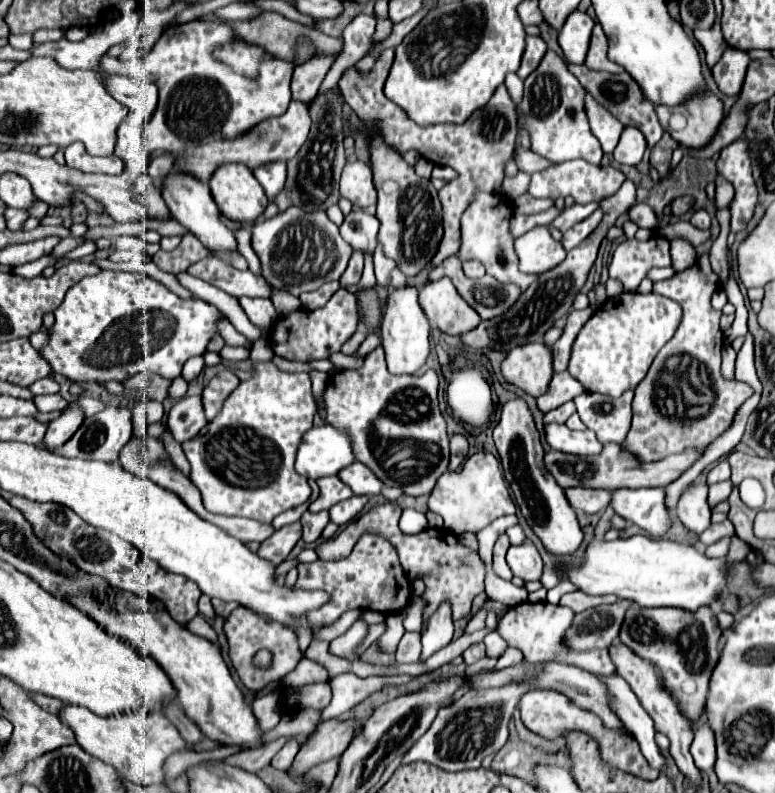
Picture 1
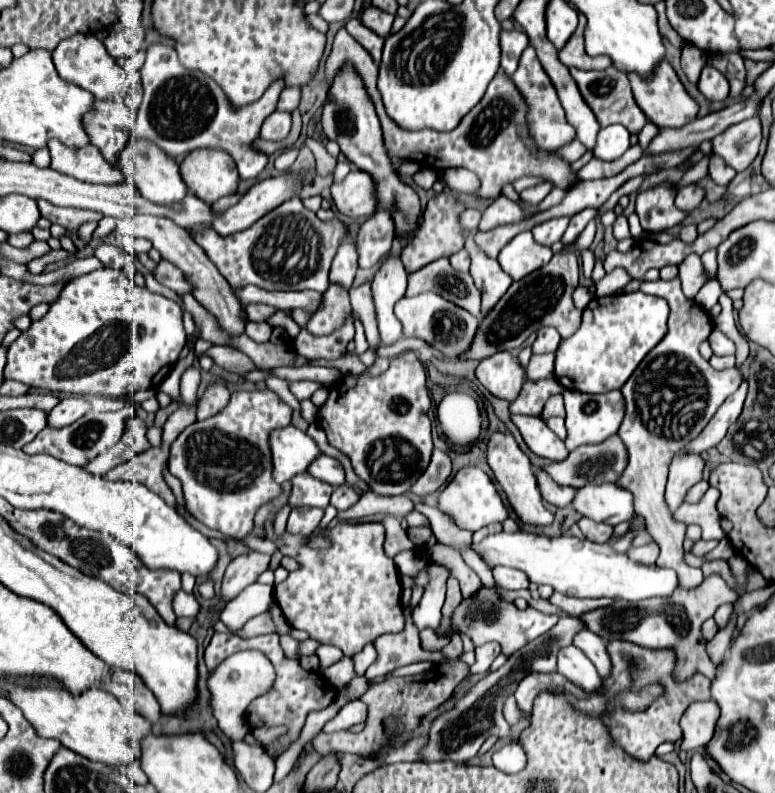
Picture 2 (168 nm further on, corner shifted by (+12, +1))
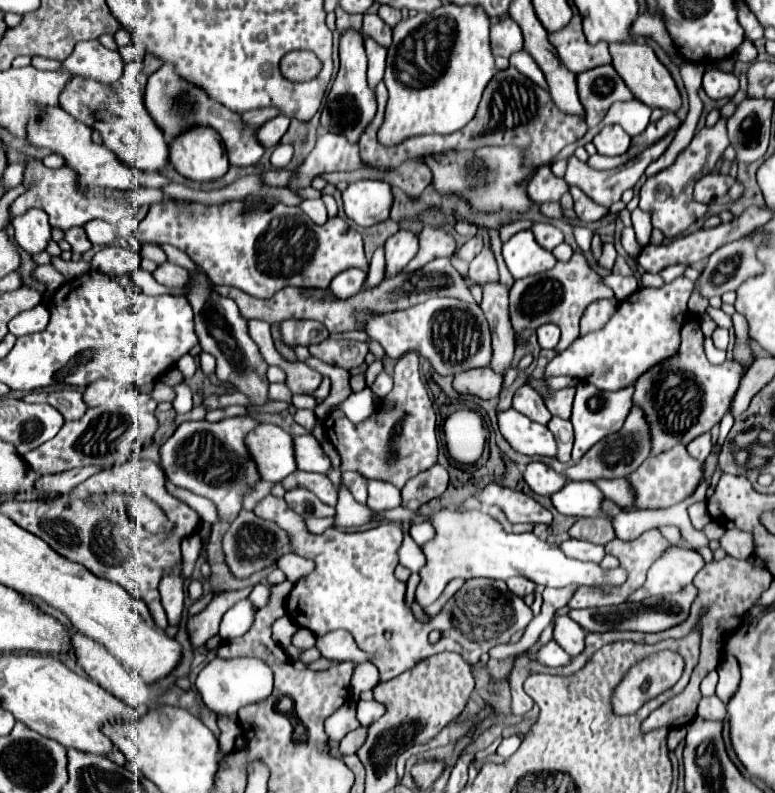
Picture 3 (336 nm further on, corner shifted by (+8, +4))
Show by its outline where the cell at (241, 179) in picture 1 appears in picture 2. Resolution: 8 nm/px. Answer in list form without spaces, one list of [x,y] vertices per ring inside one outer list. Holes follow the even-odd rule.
[[[196,150],[180,162],[180,174],[190,192],[214,204],[224,196],[238,194],[240,176],[234,158],[224,150]]]

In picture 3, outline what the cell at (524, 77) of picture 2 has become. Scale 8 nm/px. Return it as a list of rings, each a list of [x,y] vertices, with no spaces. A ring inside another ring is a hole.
[[[516,51],[510,55],[510,65],[514,65],[520,73],[524,73],[528,79],[532,79],[534,83],[538,83],[540,87],[546,89],[546,79],[540,71],[540,67],[534,63],[534,59],[526,53],[526,51]]]

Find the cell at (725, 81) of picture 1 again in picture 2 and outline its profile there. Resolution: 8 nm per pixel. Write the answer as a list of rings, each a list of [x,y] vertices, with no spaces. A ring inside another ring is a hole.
[[[710,64],[704,66],[698,80],[698,88],[708,100],[724,100],[728,96],[728,80],[724,78],[724,74],[720,74],[720,70]]]

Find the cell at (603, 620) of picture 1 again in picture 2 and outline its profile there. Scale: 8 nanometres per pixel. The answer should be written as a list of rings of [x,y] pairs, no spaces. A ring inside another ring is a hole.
[[[564,616],[558,620],[558,624],[548,630],[544,636],[528,642],[520,652],[512,654],[502,668],[496,672],[486,674],[480,682],[476,682],[460,700],[454,702],[450,710],[444,710],[430,722],[428,730],[428,742],[420,748],[420,760],[422,762],[456,762],[456,764],[466,764],[470,758],[474,758],[484,744],[488,736],[498,736],[504,738],[508,736],[508,722],[502,716],[502,706],[510,694],[518,688],[524,676],[530,672],[556,672],[556,658],[560,648],[566,648],[572,644],[574,636],[584,630],[586,624],[580,618],[570,618]]]

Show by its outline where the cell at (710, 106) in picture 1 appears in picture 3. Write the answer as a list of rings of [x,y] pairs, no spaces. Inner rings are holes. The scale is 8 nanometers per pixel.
[[[622,41],[622,43],[610,43],[608,45],[612,55],[612,67],[618,71],[622,81],[628,85],[632,95],[642,101],[648,107],[660,107],[666,111],[676,111],[680,107],[680,93],[676,89],[676,83],[668,69],[658,61],[652,47],[640,41]]]

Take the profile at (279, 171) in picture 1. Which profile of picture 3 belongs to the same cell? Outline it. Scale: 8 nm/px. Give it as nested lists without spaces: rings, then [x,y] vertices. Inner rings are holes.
[[[168,63],[162,65],[156,73],[150,75],[144,99],[146,99],[146,109],[148,109],[150,117],[162,129],[166,141],[172,141],[174,135],[180,135],[184,129],[190,129],[192,121],[194,121],[194,123],[206,123],[206,125],[214,127],[220,133],[222,143],[224,143],[226,153],[228,153],[228,159],[236,167],[254,165],[254,163],[258,163],[258,159],[264,153],[264,147],[254,137],[256,127],[250,127],[250,125],[242,123],[242,119],[240,119],[238,113],[234,113],[234,111],[226,109],[224,105],[212,101],[196,85],[188,85],[186,81],[182,81],[180,77],[176,77],[172,65],[168,65]]]

